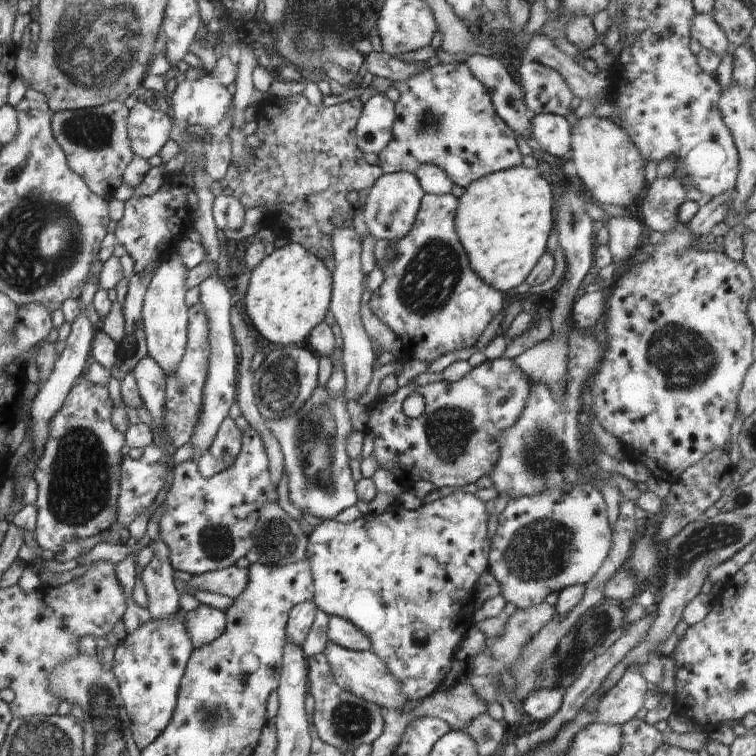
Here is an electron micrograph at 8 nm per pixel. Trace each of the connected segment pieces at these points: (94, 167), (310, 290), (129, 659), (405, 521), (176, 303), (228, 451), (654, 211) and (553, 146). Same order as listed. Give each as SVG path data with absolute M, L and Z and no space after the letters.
M117 101L91 108L54 111L52 116L52 135L64 152L68 167L74 174L78 174L78 177L86 182L86 186L100 198L108 199L110 192L114 192L121 186L124 172L134 156L127 130L129 116L129 109L125 104Z
M289 242L278 249L270 249L268 255L256 266L248 284L248 291L241 297L241 306L252 326L268 342L284 346L296 346L308 339L310 332L325 320L332 298L332 273L324 262L311 254L300 242Z
M179 612L170 620L148 620L138 630L128 632L115 648L111 670L118 680L121 700L132 722L130 733L140 751L150 746L170 724L178 700L180 682L194 649L194 644L190 642L190 636L186 632L186 614L181 615Z
M456 490L456 492L452 492L452 494L448 494L448 496L444 496L444 498L435 502L424 502L416 510L406 510L406 508L395 503L382 514L369 512L366 515L361 515L354 522L348 522L348 524L337 522L335 519L325 519L322 524L314 528L312 534L308 535L309 544L306 556L310 560L312 578L314 578L313 602L316 607L328 616L344 618L360 628L372 642L371 652L378 654L378 658L382 658L386 662L386 668L390 670L390 674L394 674L394 678L398 678L398 682L402 686L402 694L408 696L409 700L426 699L436 693L436 690L439 690L446 676L450 673L456 652L460 648L460 642L464 640L467 632L477 622L477 613L474 608L476 583L481 574L489 570L488 556L491 550L491 539L488 537L487 530L489 514L486 509L485 504L474 494Z
M175 251L151 277L148 291L143 301L142 325L146 334L147 355L158 362L165 374L174 374L187 346L189 324L188 307L185 302L188 266L184 266L180 254Z
M228 416L216 432L214 441L210 446L209 453L214 458L224 459L226 464L233 463L232 459L240 453L242 446L243 432L236 426L236 422Z
M678 176L658 177L648 185L648 194L635 211L652 231L670 232L679 222L680 206L686 201L687 189Z
M551 113L531 115L531 137L539 151L567 159L571 152L572 130L564 117Z

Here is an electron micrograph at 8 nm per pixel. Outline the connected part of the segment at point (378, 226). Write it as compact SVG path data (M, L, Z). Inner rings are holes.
M406 171L382 174L370 190L366 204L363 206L362 215L367 231L375 241L402 240L412 230L424 196L424 190L416 174Z

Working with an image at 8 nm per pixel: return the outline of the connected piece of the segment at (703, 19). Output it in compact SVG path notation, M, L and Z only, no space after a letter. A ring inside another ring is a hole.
M711 13L694 14L692 23L690 24L691 38L697 40L703 48L712 50L714 54L718 54L720 59L727 54L732 47L728 43L726 34L722 32L722 28L718 26L718 22L714 20Z

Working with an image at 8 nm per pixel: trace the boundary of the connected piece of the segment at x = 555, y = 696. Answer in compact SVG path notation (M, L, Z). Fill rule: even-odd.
M558 688L536 689L523 702L526 714L532 721L546 722L560 709L564 693L564 690L558 690Z

